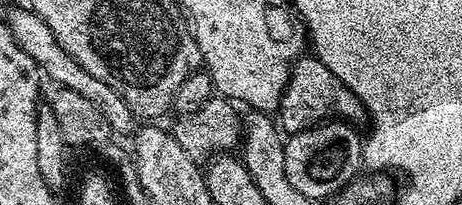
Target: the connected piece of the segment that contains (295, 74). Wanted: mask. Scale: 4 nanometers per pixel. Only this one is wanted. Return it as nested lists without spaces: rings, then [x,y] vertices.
[[[302,56],[298,58],[289,74],[289,83],[281,97],[279,111],[279,126],[286,135],[297,134],[301,130],[308,130],[310,126],[324,124],[330,120],[340,120],[350,124],[364,123],[367,118],[365,105],[359,96],[327,68],[316,56]]]

